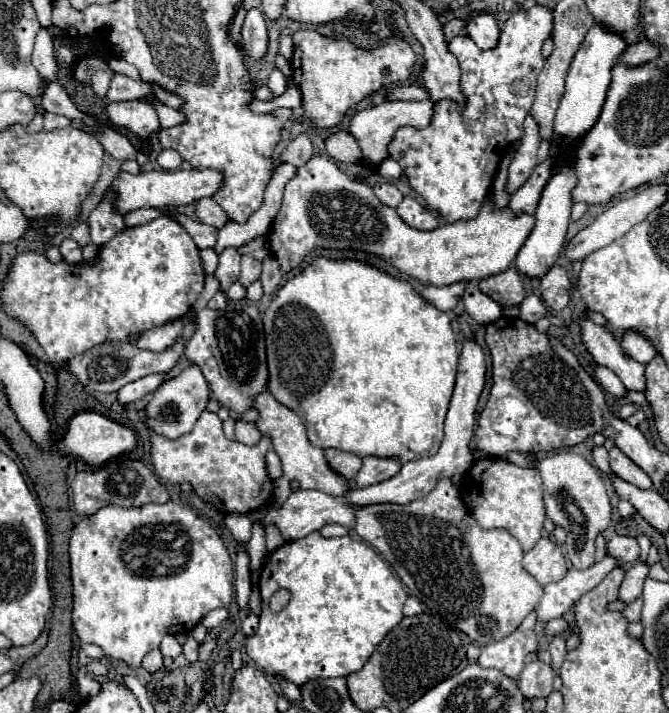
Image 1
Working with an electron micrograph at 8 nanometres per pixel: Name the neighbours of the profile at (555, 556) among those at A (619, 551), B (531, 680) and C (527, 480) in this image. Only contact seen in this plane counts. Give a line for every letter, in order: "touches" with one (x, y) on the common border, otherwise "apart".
A: apart
B: apart
C: touches (536, 543)

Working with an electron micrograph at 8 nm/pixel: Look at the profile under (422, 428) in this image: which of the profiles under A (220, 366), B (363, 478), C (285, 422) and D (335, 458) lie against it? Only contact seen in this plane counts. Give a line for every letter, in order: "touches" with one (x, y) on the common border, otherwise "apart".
A: touches (265, 350)
B: touches (384, 456)
C: touches (298, 416)
D: touches (344, 450)

